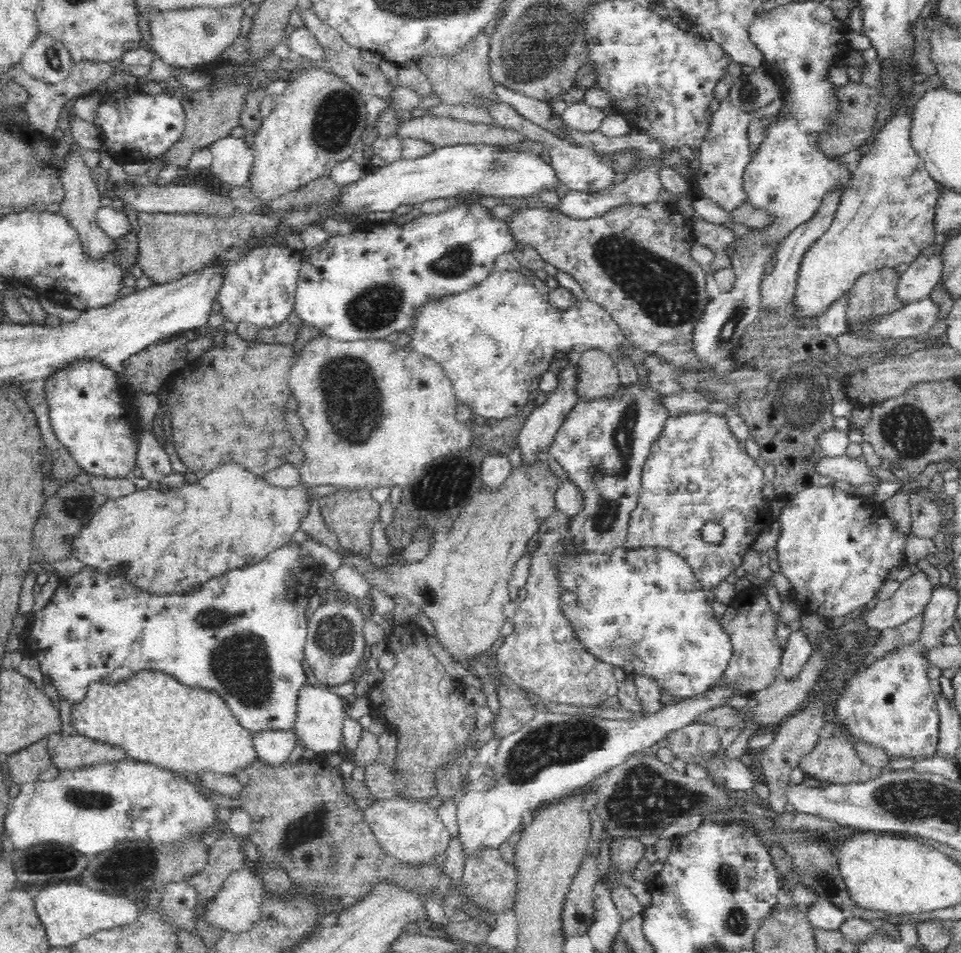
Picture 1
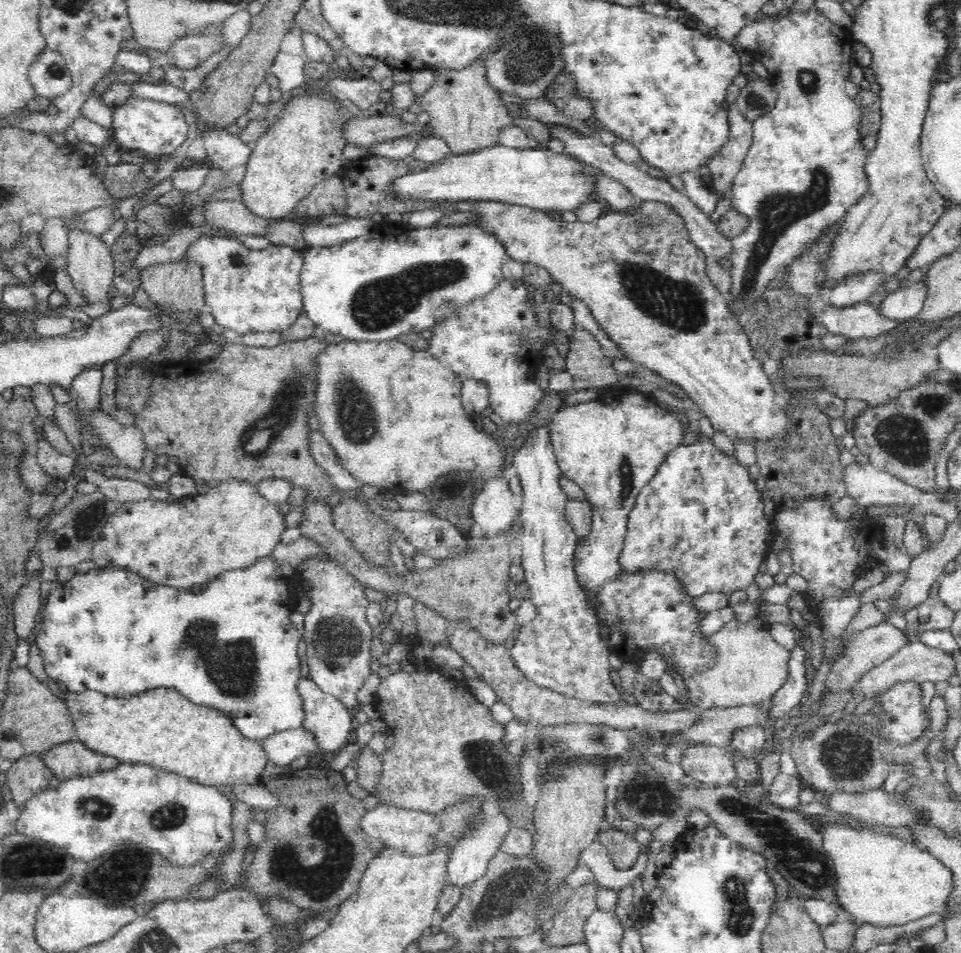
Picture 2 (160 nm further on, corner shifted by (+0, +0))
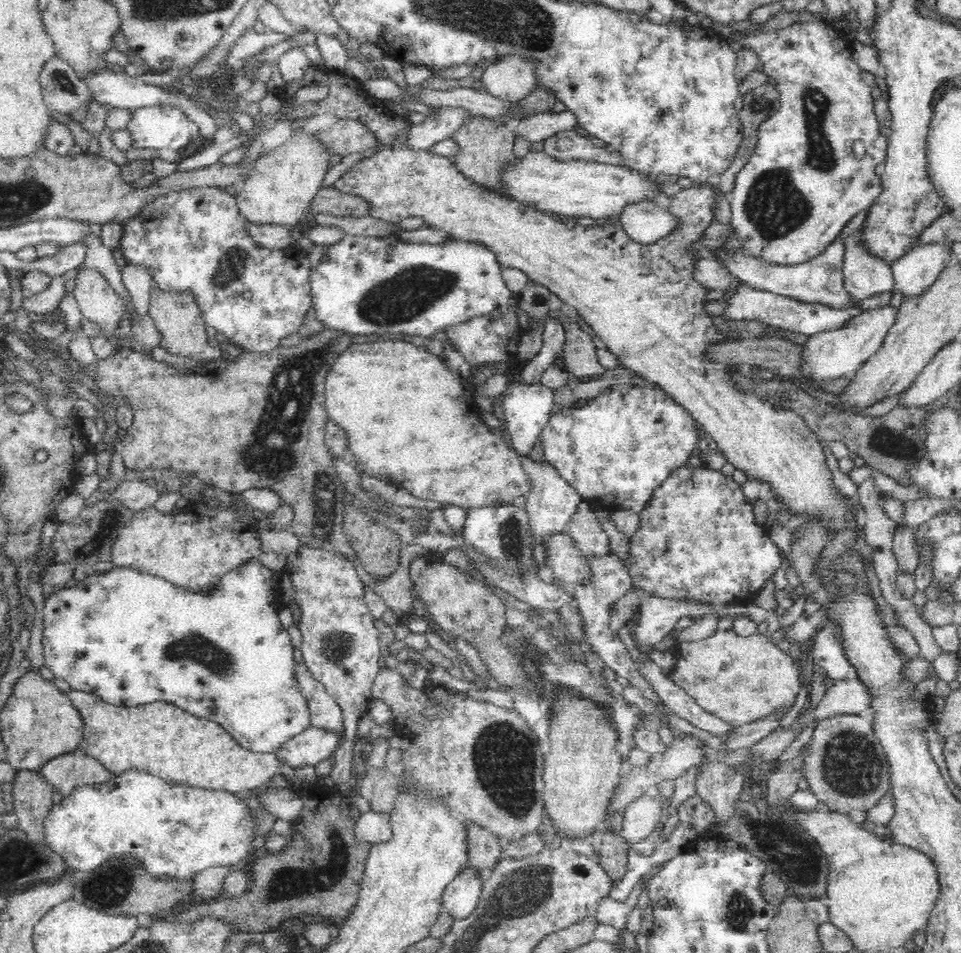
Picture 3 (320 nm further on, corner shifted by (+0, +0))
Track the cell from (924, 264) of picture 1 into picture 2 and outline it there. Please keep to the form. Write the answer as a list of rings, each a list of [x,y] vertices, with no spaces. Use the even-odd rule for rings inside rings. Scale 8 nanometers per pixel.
[[[918,280],[910,286],[898,287],[889,294],[878,308],[888,318],[912,320],[922,310],[928,298],[928,283]]]

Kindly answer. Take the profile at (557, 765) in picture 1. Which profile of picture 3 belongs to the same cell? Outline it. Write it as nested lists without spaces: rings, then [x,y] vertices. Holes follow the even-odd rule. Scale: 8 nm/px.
[[[466,866],[448,884],[442,902],[454,920],[467,917],[474,910],[484,879],[485,875],[476,867]]]

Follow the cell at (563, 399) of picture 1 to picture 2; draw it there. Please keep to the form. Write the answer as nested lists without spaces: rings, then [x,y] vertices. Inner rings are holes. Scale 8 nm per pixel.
[[[550,422],[540,423],[527,434],[521,447],[512,456],[511,471],[519,476],[523,488],[523,506],[518,516],[524,525],[521,534],[521,565],[525,571],[524,581],[529,589],[529,599],[536,606],[536,616],[534,620],[519,626],[520,634],[509,650],[509,658],[512,659],[516,671],[536,687],[578,700],[595,703],[616,702],[620,695],[610,676],[612,667],[608,663],[609,649],[597,634],[596,618],[587,605],[588,593],[580,586],[575,571],[578,535],[565,519],[564,503],[567,495],[560,487],[560,478],[563,475],[551,443]]]

